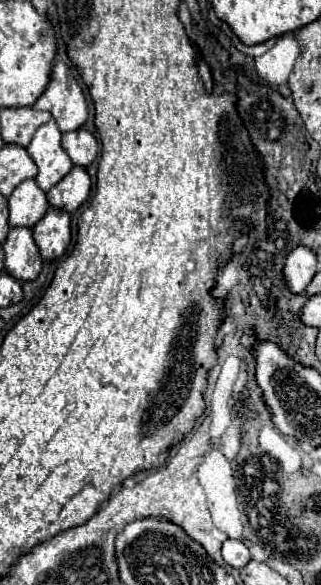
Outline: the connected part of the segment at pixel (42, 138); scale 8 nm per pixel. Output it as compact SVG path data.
M49 120L35 132L27 152L39 168L35 182L43 192L49 192L73 168L71 158L61 148L61 132L55 120Z

